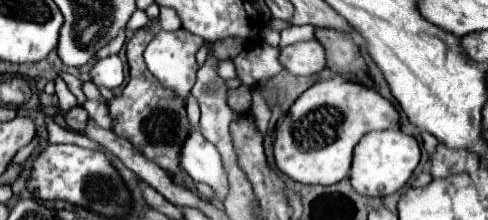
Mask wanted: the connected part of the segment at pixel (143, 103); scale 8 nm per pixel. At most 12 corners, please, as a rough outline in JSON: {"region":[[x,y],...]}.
{"region":[[146,27],[128,41],[130,79],[108,101],[112,131],[172,179],[186,103],[146,69]]}

